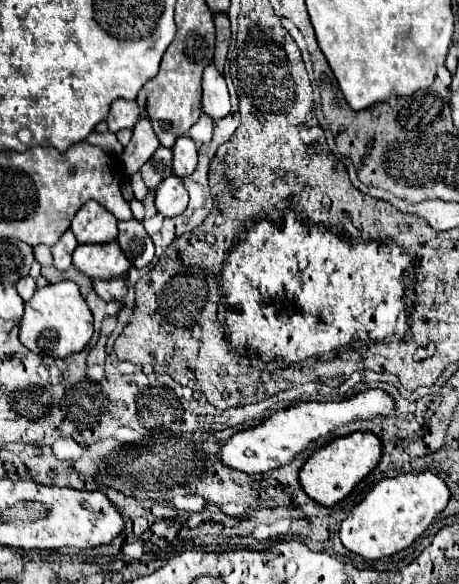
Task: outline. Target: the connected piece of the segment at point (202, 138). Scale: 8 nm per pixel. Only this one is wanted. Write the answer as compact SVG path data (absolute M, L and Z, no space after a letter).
M200 115L200 119L190 127L188 131L188 137L196 143L196 145L204 145L212 139L212 127L214 127L214 121L210 117L204 117Z

